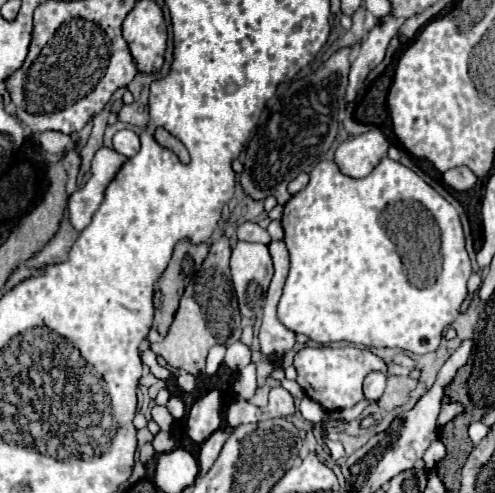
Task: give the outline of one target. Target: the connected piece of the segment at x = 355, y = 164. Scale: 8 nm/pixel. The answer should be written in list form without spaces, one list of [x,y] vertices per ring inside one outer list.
[[[380,128],[342,142],[336,150],[338,168],[352,178],[364,178],[388,154],[388,140]]]

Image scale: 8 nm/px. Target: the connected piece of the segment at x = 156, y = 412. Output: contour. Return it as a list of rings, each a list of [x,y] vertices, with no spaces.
[[[155,405],[151,411],[152,419],[160,426],[161,431],[170,432],[174,419],[164,406]]]

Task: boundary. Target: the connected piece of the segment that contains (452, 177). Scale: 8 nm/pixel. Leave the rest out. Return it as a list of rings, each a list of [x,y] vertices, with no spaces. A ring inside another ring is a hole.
[[[460,166],[460,168],[452,168],[452,170],[444,172],[444,182],[446,182],[450,188],[462,192],[462,190],[470,190],[470,188],[474,186],[476,176],[474,176],[472,170]]]

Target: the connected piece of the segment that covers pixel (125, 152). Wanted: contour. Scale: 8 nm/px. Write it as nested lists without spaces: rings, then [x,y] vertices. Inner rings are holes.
[[[120,130],[114,134],[114,150],[126,158],[132,158],[140,150],[140,138],[134,130]]]

